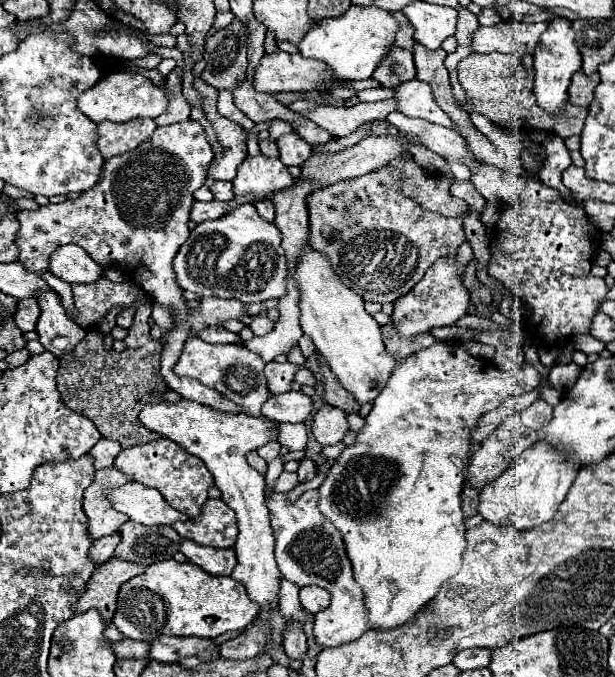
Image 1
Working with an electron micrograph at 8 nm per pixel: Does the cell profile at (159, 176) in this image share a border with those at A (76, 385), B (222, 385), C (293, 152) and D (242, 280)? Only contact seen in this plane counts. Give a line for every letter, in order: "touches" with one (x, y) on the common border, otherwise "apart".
A: touches (159, 365)
B: touches (200, 380)
C: apart
D: touches (173, 260)

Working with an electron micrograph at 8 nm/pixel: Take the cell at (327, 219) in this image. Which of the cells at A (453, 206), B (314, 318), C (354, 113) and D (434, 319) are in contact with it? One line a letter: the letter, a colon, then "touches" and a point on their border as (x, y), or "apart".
A: touches (418, 201)
B: touches (336, 273)
C: apart
D: touches (422, 276)

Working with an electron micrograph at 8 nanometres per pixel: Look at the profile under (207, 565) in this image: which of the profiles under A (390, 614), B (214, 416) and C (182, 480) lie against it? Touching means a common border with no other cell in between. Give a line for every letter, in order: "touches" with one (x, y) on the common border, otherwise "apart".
A: apart
B: touches (236, 561)
C: apart

